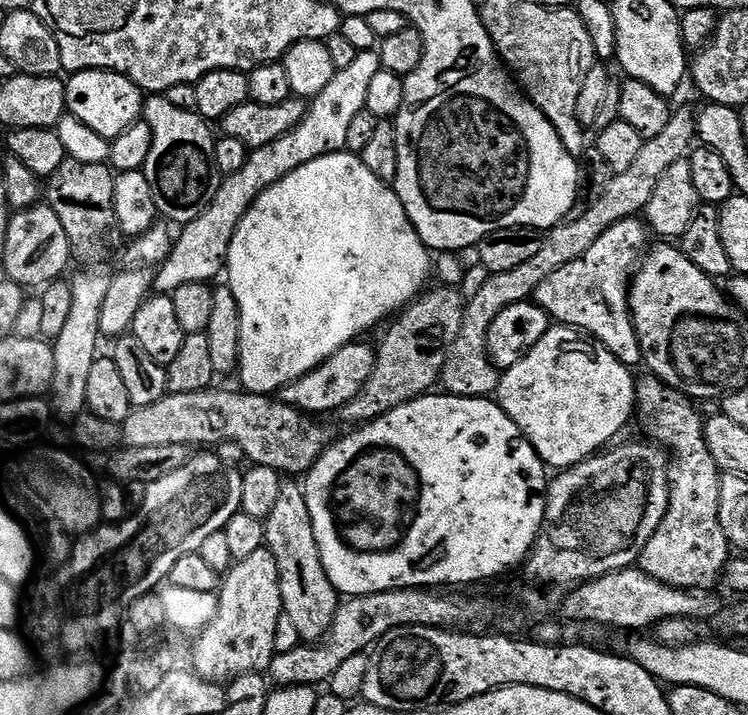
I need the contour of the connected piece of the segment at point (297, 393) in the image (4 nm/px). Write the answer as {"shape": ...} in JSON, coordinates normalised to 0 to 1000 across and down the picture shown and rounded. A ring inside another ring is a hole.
{"shape":[[[472,478],[457,484],[457,490],[452,490],[441,501],[436,501],[436,506],[430,506],[420,517],[404,523],[404,529],[376,543],[372,550],[373,558],[378,559],[381,565],[393,566],[413,579],[451,578],[457,568],[463,568],[463,562],[468,562],[473,557],[479,557],[479,551],[484,551],[484,545],[503,512],[504,488],[499,483],[496,487],[495,483],[487,480]]]}

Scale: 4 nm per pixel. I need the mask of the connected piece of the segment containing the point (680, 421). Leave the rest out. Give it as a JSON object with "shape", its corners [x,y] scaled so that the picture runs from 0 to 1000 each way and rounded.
{"shape":[[[860,529],[850,538],[850,559],[854,575],[873,585],[872,604],[876,617],[893,625],[906,649],[901,652],[901,662],[896,676],[898,691],[894,699],[892,717],[886,733],[877,743],[873,759],[868,762],[865,773],[866,789],[862,799],[872,807],[902,822],[913,824],[953,824],[957,814],[964,811],[971,790],[979,780],[979,759],[973,744],[964,727],[964,683],[967,680],[967,662],[963,650],[953,639],[943,607],[944,590],[937,585],[932,571],[914,554],[906,554],[901,547],[890,543],[877,529]]]}

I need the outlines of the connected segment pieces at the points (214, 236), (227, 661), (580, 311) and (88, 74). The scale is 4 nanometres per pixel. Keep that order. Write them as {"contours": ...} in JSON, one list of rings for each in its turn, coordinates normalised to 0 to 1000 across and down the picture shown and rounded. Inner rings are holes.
{"contours":[[[[477,71],[472,78],[476,80],[461,95],[459,91],[451,98],[441,120],[420,136],[404,171],[393,176],[388,187],[372,193],[372,199],[336,208],[329,232],[324,232],[324,238],[310,246],[301,246],[286,283],[266,292],[258,301],[262,303],[238,324],[227,355],[209,380],[206,403],[210,410],[229,411],[238,406],[238,400],[287,393],[287,386],[301,379],[313,327],[341,280],[357,263],[382,249],[382,243],[398,238],[398,232],[409,232],[409,227],[420,227],[432,218],[464,208],[468,176],[480,157],[491,152],[495,115],[511,94],[507,71]]],[[[349,764],[303,801],[297,817],[294,863],[271,880],[270,906],[265,906],[259,915],[261,938],[274,950],[290,954],[305,954],[317,945],[357,941],[372,916],[369,899],[374,895],[374,866],[380,856],[382,857],[382,841],[376,785],[369,785],[368,775],[357,764]]],[[[856,305],[816,316],[816,322],[810,322],[810,327],[805,327],[783,355],[778,355],[778,361],[741,378],[741,383],[719,400],[714,415],[715,424],[729,431],[734,443],[750,455],[773,459],[797,471],[841,512],[850,512],[858,494],[856,466],[845,448],[842,399],[850,376],[868,351],[866,327],[868,315]]],[[[108,94],[106,99],[88,117],[95,161],[140,193],[162,190],[176,172],[189,166],[195,151],[195,129],[175,106],[142,95]]]]}

